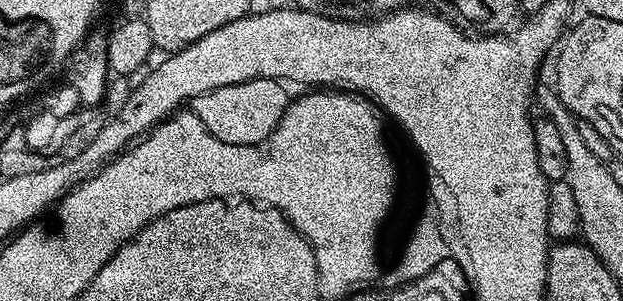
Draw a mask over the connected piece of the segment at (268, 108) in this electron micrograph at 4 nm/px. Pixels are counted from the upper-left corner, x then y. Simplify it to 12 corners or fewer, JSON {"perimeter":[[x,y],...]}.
{"perimeter":[[276,79],[211,89],[191,110],[220,139],[266,139],[291,95]]}

